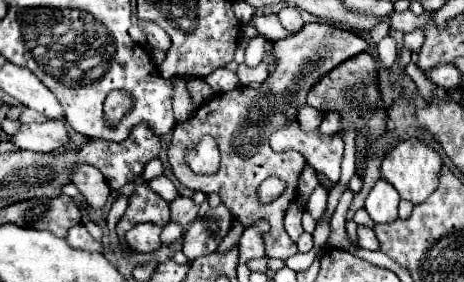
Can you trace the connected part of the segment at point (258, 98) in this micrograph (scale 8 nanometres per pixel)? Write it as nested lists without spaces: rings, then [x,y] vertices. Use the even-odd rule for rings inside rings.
[[[310,22],[304,24],[304,28],[292,36],[286,36],[284,40],[274,42],[274,60],[276,66],[270,72],[270,76],[264,80],[258,88],[236,88],[224,94],[214,96],[212,100],[204,102],[194,116],[190,116],[186,122],[176,122],[172,142],[168,146],[168,164],[172,174],[180,184],[184,184],[190,190],[200,190],[204,194],[218,192],[222,196],[222,202],[228,210],[232,210],[234,218],[240,220],[246,228],[256,224],[258,220],[268,220],[272,226],[272,234],[262,234],[266,256],[268,258],[280,258],[286,260],[296,254],[296,244],[290,240],[290,236],[284,230],[284,214],[288,206],[296,198],[298,178],[302,174],[302,168],[306,160],[298,152],[288,152],[282,156],[268,156],[268,166],[254,166],[254,150],[256,146],[268,144],[268,138],[272,132],[282,128],[284,124],[296,122],[298,108],[306,104],[306,94],[310,92],[310,86],[316,86],[320,78],[334,70],[334,66],[342,64],[346,58],[352,58],[360,52],[366,52],[370,44],[356,36],[354,32],[330,26],[326,22]],[[202,136],[214,136],[220,148],[220,168],[212,176],[200,176],[194,174],[186,164],[188,150],[198,144]],[[278,176],[288,182],[286,192],[272,202],[270,206],[262,206],[256,198],[258,186],[270,178]]]

